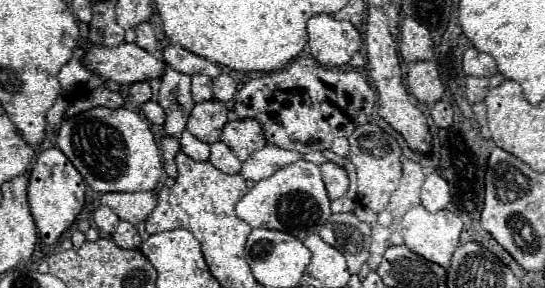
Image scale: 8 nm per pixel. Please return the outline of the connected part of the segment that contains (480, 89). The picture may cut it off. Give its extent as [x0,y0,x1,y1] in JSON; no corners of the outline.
[466,73,506,103]

